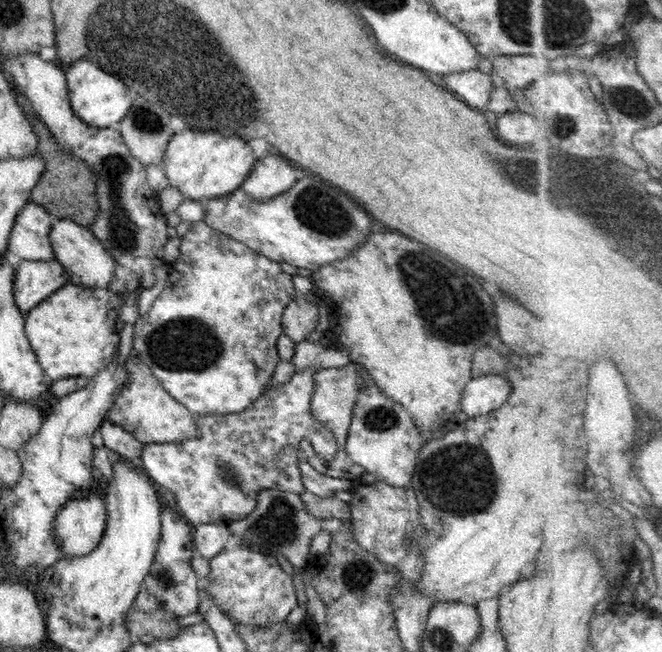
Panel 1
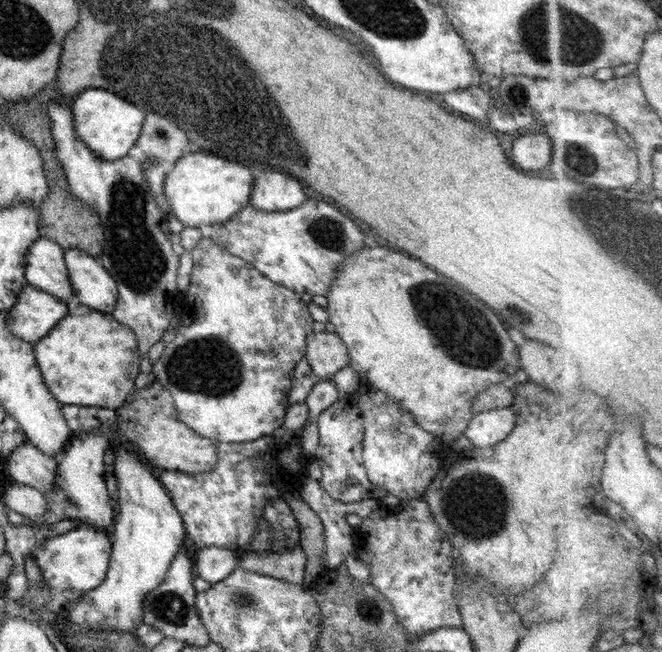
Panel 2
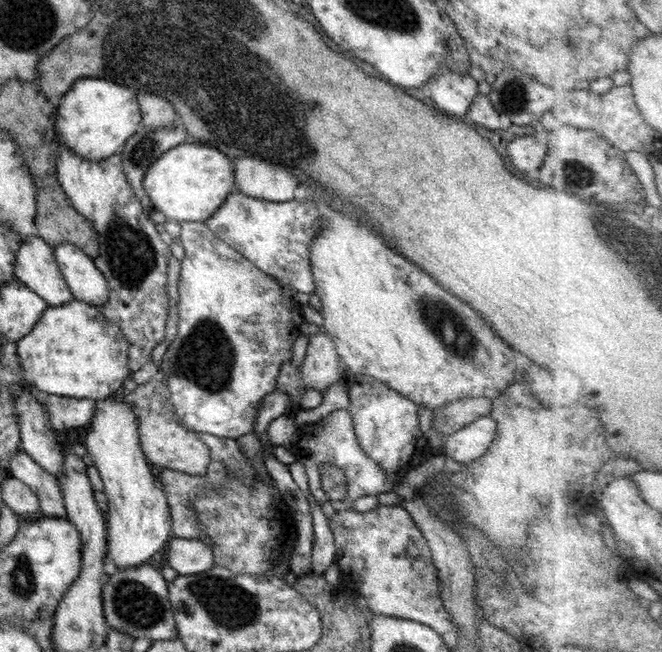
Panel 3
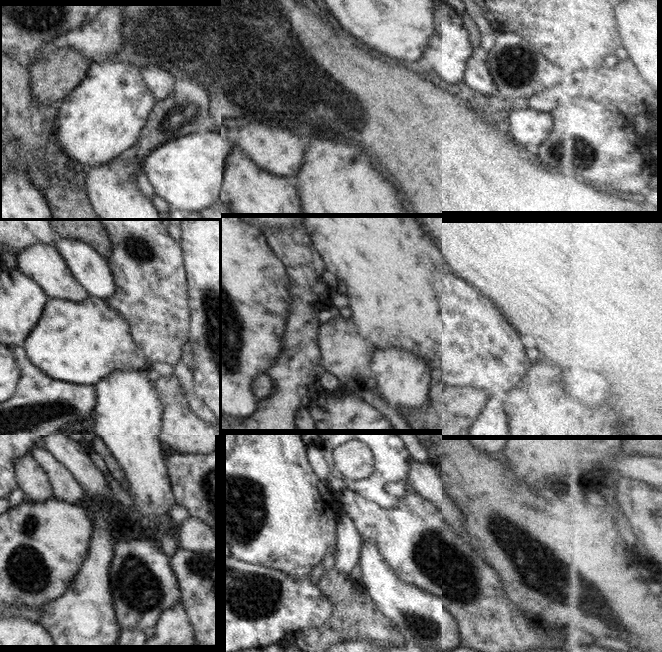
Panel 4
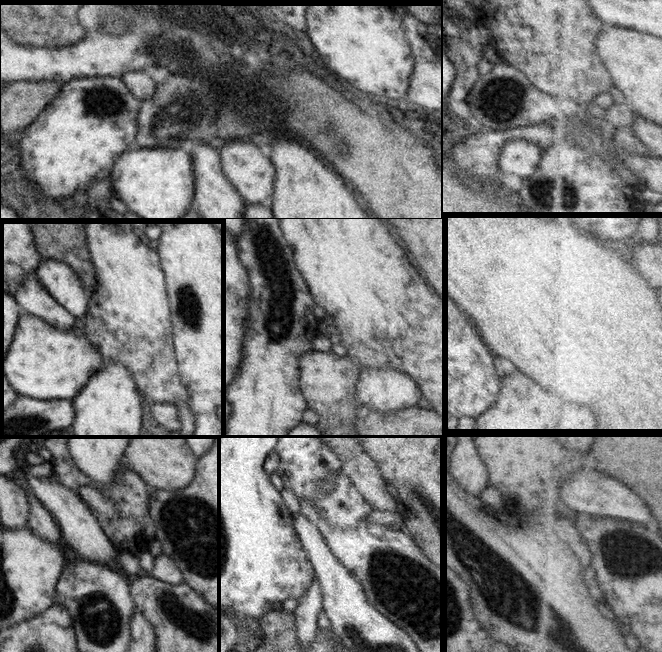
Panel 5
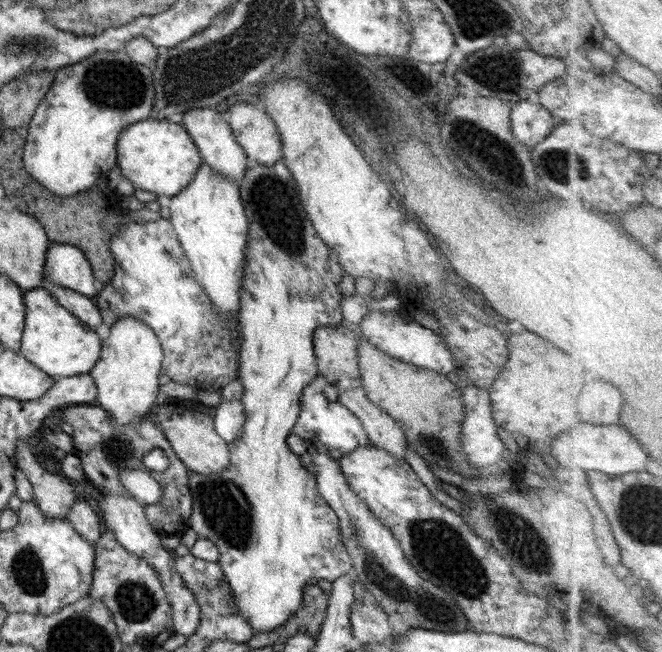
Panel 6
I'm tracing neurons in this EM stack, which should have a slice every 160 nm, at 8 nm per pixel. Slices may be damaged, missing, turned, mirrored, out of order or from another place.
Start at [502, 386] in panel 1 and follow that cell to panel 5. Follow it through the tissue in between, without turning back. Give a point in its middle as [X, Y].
[465, 466]

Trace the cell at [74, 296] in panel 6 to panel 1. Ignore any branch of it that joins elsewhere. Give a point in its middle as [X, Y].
[30, 239]

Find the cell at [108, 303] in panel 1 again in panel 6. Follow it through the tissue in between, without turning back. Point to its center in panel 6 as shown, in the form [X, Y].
[53, 341]

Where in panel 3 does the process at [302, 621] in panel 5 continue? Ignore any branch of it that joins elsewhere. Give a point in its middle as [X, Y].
[324, 553]

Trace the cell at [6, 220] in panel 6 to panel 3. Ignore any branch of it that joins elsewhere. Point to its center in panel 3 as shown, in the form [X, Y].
[9, 194]

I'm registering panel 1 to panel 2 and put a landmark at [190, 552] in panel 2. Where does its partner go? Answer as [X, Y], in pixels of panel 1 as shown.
[174, 526]

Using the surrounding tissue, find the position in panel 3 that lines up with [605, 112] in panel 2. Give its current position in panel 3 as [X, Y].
[606, 121]

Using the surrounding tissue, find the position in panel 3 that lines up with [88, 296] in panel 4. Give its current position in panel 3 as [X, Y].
[74, 307]

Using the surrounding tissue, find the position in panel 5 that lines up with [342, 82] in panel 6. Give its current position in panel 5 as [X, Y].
[329, 114]

